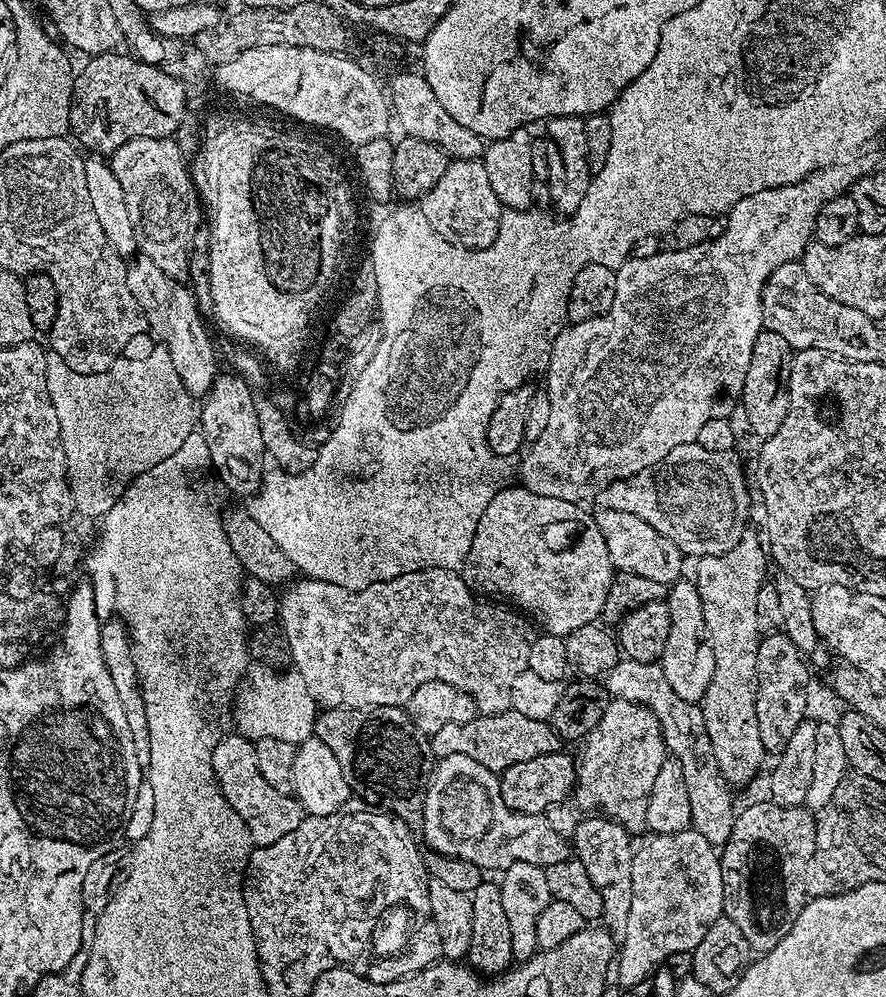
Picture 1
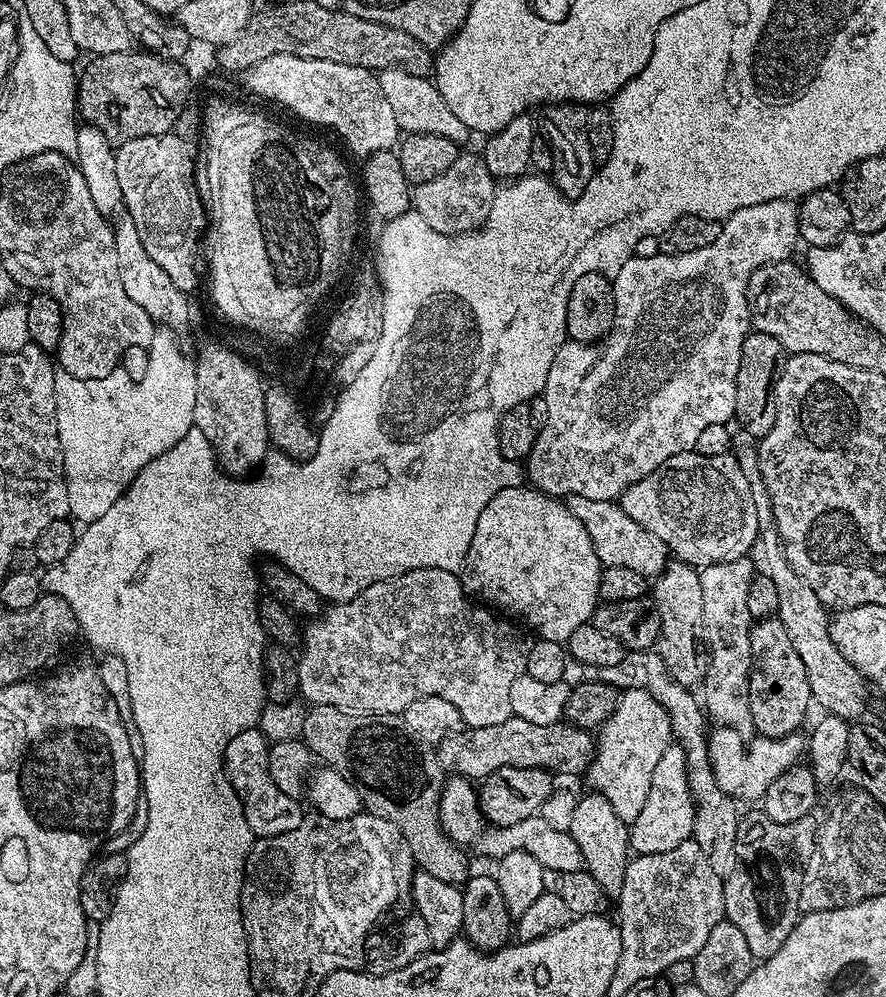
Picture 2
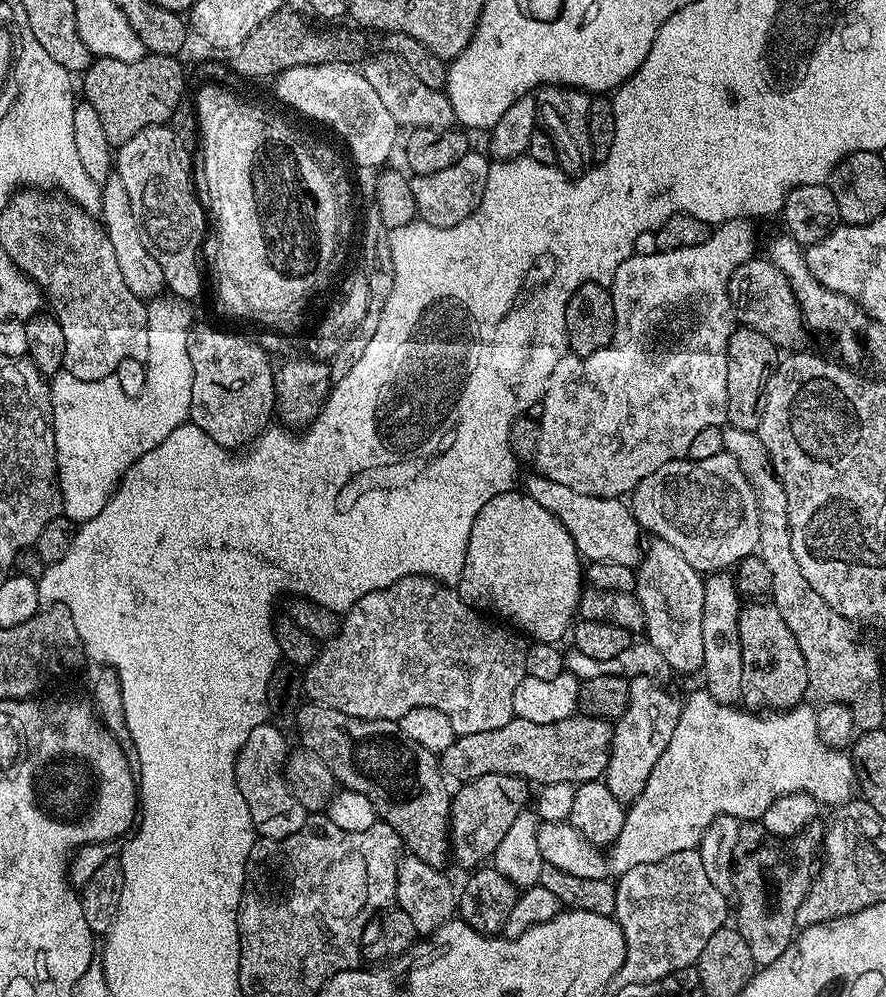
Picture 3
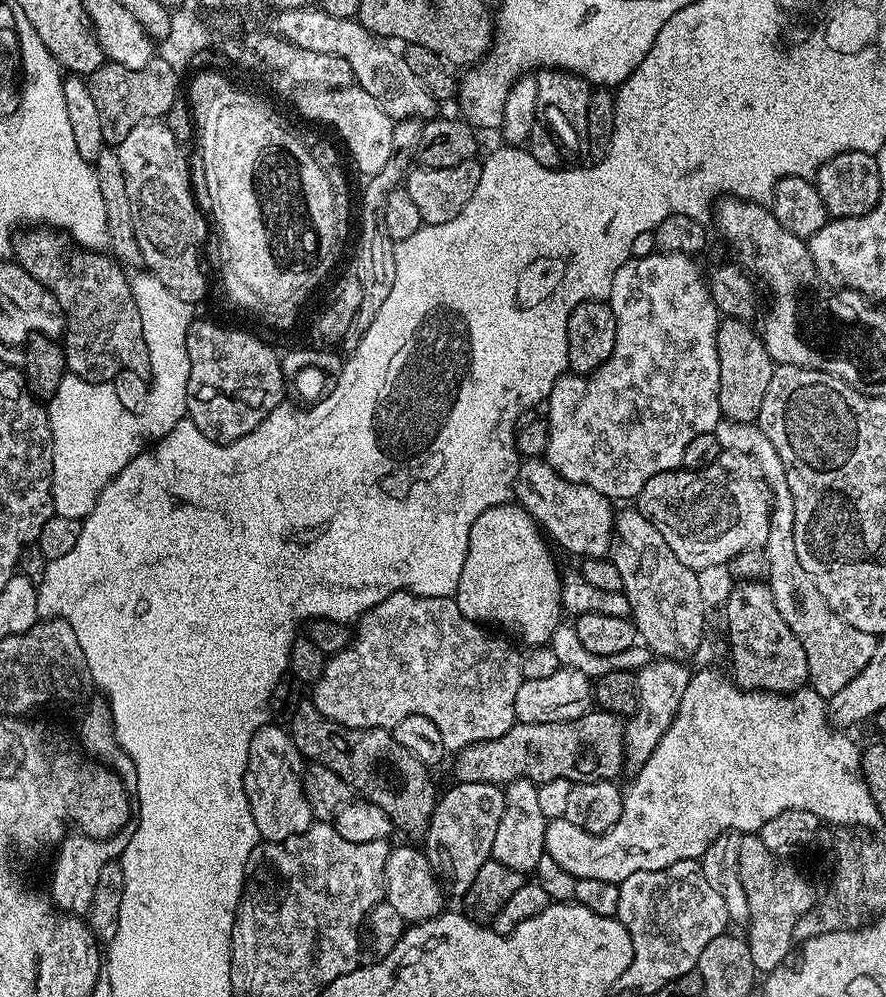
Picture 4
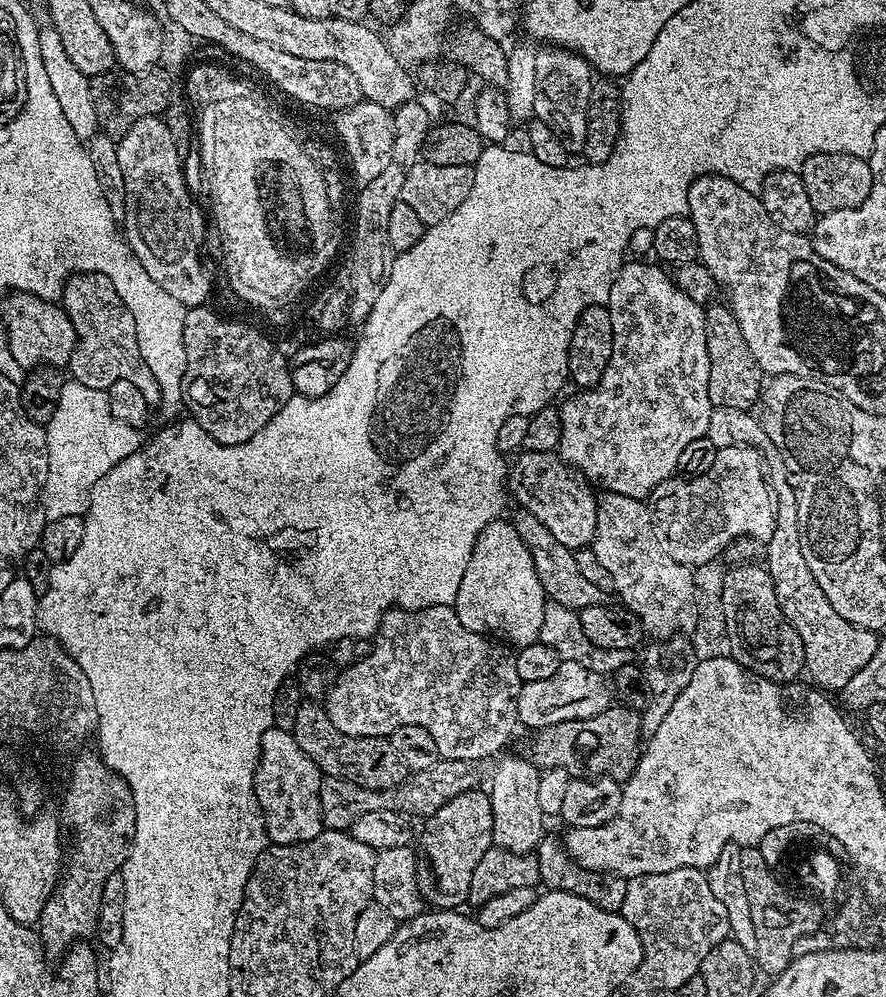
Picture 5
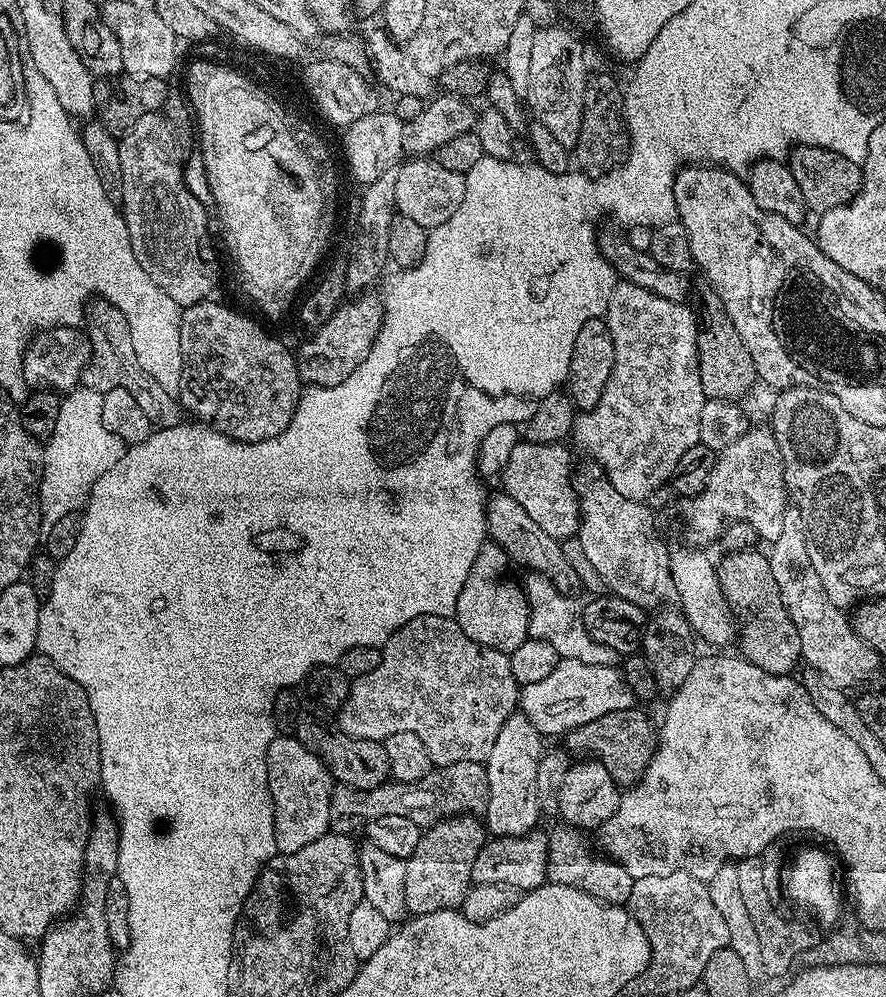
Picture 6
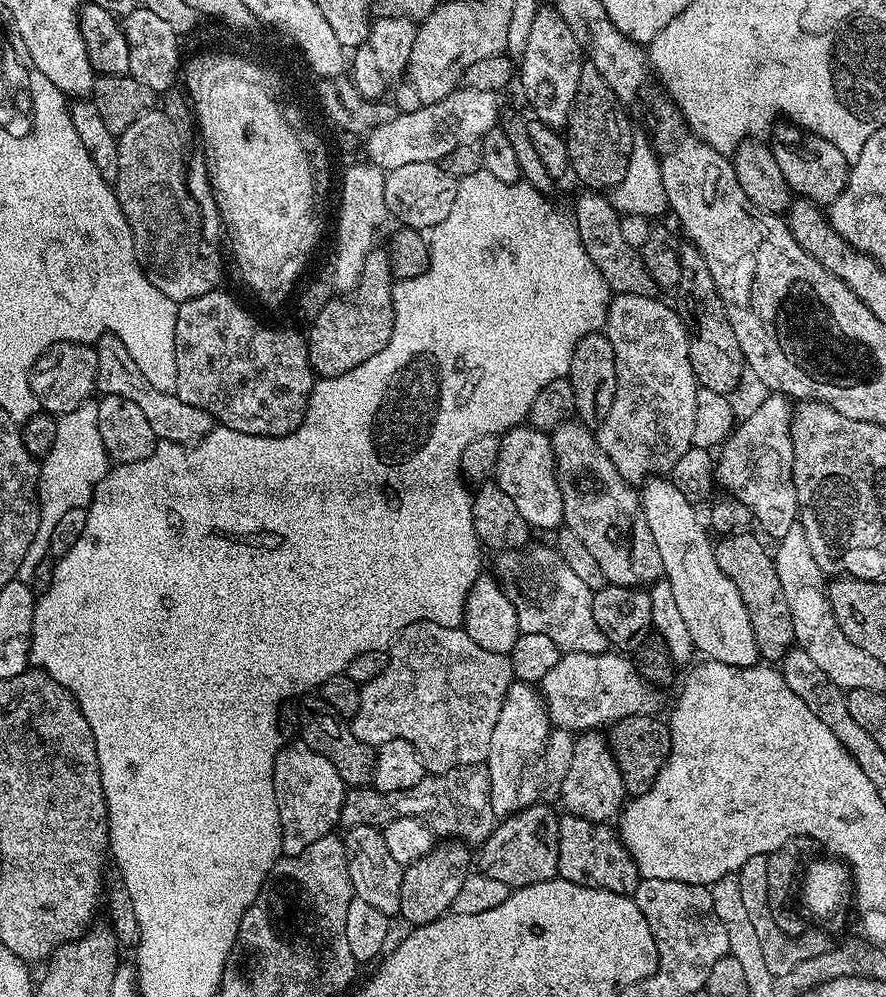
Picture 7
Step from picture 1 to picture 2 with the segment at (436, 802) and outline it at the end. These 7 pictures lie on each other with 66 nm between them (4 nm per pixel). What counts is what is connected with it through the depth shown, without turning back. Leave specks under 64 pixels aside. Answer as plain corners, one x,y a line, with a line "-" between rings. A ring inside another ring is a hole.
453,775
443,781
440,789
438,819
444,835
461,846
469,846
468,844
474,843
477,839
476,844
480,848
500,848
499,850
504,852
529,852
534,854
534,858
538,858
544,869
550,870
579,872
584,863
582,854
578,850
578,842
574,842
571,834
568,831
554,830
554,826
550,826
550,822
546,822
538,814
512,824
509,828
492,826
487,829
489,832
484,832
486,821
480,810
477,789
473,781
463,776

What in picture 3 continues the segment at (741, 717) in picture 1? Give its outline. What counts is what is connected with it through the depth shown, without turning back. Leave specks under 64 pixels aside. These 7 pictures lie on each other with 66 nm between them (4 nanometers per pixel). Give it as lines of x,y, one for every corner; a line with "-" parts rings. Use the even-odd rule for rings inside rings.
712,574
704,581
704,605
702,606
702,650
704,651
703,687
718,704
735,705
742,690
742,644
738,642
738,618
742,597
736,589
736,581
728,574

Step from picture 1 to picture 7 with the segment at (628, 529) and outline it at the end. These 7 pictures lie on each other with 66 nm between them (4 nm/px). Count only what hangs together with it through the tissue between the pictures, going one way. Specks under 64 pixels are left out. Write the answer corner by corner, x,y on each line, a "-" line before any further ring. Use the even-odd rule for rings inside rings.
531,426
507,429
499,437
494,482
510,497
518,514
526,518
529,529
552,528
564,524
564,507
556,482
556,459
549,433

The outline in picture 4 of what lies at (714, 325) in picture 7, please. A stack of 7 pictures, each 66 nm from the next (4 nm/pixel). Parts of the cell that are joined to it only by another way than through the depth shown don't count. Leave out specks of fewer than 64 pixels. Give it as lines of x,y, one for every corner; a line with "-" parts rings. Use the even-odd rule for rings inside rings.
721,319
716,331
716,353
718,354
718,406
723,419
751,424
759,421
762,398
770,378
774,361
768,357
757,329
747,319

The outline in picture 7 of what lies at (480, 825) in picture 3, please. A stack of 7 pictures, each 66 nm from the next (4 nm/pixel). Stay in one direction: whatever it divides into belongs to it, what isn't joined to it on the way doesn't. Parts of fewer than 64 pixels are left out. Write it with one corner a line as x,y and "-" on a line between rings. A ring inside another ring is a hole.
448,838
437,843
422,858
407,865
402,874
402,894
400,895
399,919
404,919
408,926
429,924
445,915
451,909
458,889
464,879
470,875
468,863
473,863
474,856
470,853
469,845
455,839

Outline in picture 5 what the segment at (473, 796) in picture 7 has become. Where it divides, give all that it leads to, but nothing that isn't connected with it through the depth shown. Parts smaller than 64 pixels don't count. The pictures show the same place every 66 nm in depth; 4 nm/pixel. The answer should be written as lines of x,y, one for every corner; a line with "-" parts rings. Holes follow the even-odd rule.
437,759
434,766
415,773
411,778
397,784
395,788
379,790
363,788
354,782
345,780
343,776
327,777
320,786
324,827
334,832
342,832
351,829
352,823
362,818
362,814
382,810
394,810
408,818
413,818
412,816
427,818
438,810
442,810
442,806
446,806
450,798
458,798
458,794
471,792
477,787
476,772
472,768
475,767
466,760

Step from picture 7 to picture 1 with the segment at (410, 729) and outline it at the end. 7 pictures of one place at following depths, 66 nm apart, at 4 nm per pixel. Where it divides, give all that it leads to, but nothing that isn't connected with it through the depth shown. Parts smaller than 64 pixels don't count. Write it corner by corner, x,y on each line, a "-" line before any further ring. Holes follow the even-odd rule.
450,568
414,570
410,574
402,574
398,578
390,578
386,582
374,582
362,590
354,590
353,592
342,586
334,586
330,582
322,582
311,578
296,578
283,589
280,596
278,620
279,623
288,624
288,628
283,629
283,634
290,646
291,663
294,665
295,671
300,672
302,678
306,680
306,690
310,690
310,694
321,709
377,708
378,706
399,708
407,705
410,694
414,694
414,690
418,690
418,686
422,686
422,682
437,680
438,682
446,682
450,686
462,690
467,696
472,697
479,715
493,716
511,709
510,685
519,672
528,671
530,646
534,639
533,625
530,623
529,617
505,606
503,603
488,602
492,604
479,604
472,595
474,595
473,589
466,586
463,575
459,571

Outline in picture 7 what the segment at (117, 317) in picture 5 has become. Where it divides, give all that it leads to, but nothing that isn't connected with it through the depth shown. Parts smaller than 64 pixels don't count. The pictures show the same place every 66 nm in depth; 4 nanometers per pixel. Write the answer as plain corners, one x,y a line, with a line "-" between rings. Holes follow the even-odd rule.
104,336
97,340
95,345
98,354
98,378
96,379
96,392
103,395
121,395
122,398
128,398
142,402
143,410
146,414
146,421
156,435
157,441
167,442
169,444
195,444
202,439
207,432
211,432
214,427
214,421
206,410
198,410
182,398
178,398
173,392
160,392
138,370
136,357
122,346
122,342
117,336

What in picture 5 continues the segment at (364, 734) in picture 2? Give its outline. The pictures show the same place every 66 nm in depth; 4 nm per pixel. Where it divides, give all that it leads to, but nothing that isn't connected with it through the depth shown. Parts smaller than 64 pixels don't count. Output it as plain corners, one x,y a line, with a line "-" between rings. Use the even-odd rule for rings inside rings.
316,702
301,703
292,723
292,737
302,746
305,754
310,754
325,777
343,776
363,788
395,788
405,779
404,763
398,758
391,739
383,736
351,736
334,730
334,722

